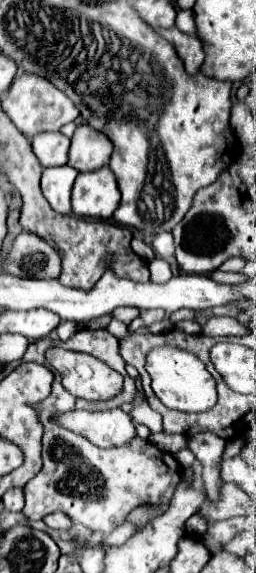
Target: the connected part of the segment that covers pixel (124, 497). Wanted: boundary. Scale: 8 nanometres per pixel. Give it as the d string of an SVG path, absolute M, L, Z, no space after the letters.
M54 371L54 385L52 395L42 405L42 425L44 425L44 439L42 439L42 471L30 479L24 487L26 505L22 513L36 521L50 513L62 511L72 521L82 523L94 533L110 533L124 521L124 515L132 507L144 503L162 503L170 501L178 483L182 467L174 459L172 453L160 451L152 443L138 436L122 447L101 449L92 445L88 439L62 429L54 417L60 413L68 413L70 409L90 409L92 401L78 399L68 393L62 385L62 377Z

